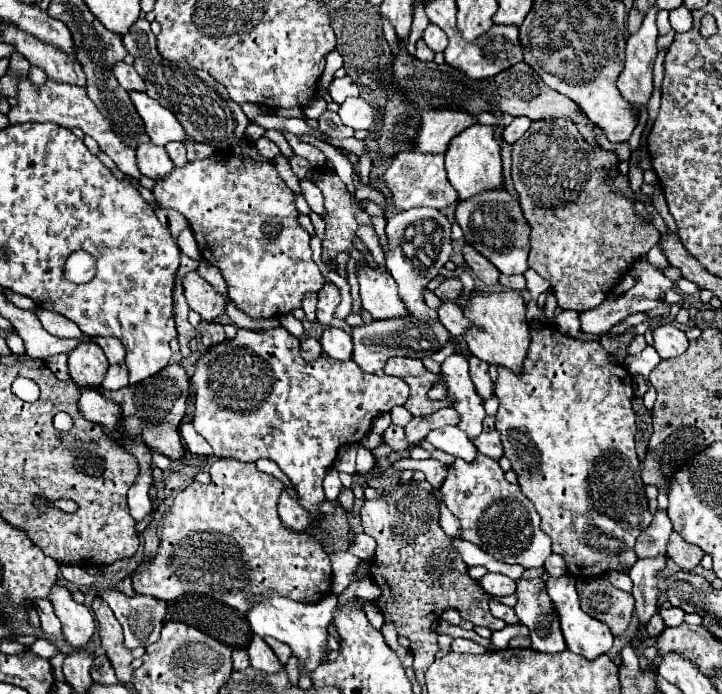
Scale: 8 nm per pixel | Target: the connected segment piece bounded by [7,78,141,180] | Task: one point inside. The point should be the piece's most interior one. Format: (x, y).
(69, 106)

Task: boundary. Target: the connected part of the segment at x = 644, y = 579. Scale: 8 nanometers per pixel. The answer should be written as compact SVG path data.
M665 556L637 560L629 572L633 580L633 598L639 622L645 624L657 612L657 598L659 598L659 584L657 574L665 568Z

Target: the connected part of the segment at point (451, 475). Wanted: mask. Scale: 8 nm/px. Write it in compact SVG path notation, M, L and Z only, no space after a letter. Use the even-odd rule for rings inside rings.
M479 452L471 464L457 458L447 468L447 478L439 490L445 506L461 522L463 540L483 548L483 552L491 554L495 560L521 564L523 568L541 568L553 554L551 538L539 528L541 518L535 506L523 496L519 484L509 484L505 480L505 472L495 460Z

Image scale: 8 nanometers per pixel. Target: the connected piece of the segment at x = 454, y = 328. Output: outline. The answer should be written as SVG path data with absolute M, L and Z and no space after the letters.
M443 302L439 308L437 308L437 314L439 314L439 320L441 324L453 334L453 336L461 336L465 332L465 328L469 328L469 322L465 320L463 316L463 310L453 304L453 302Z

